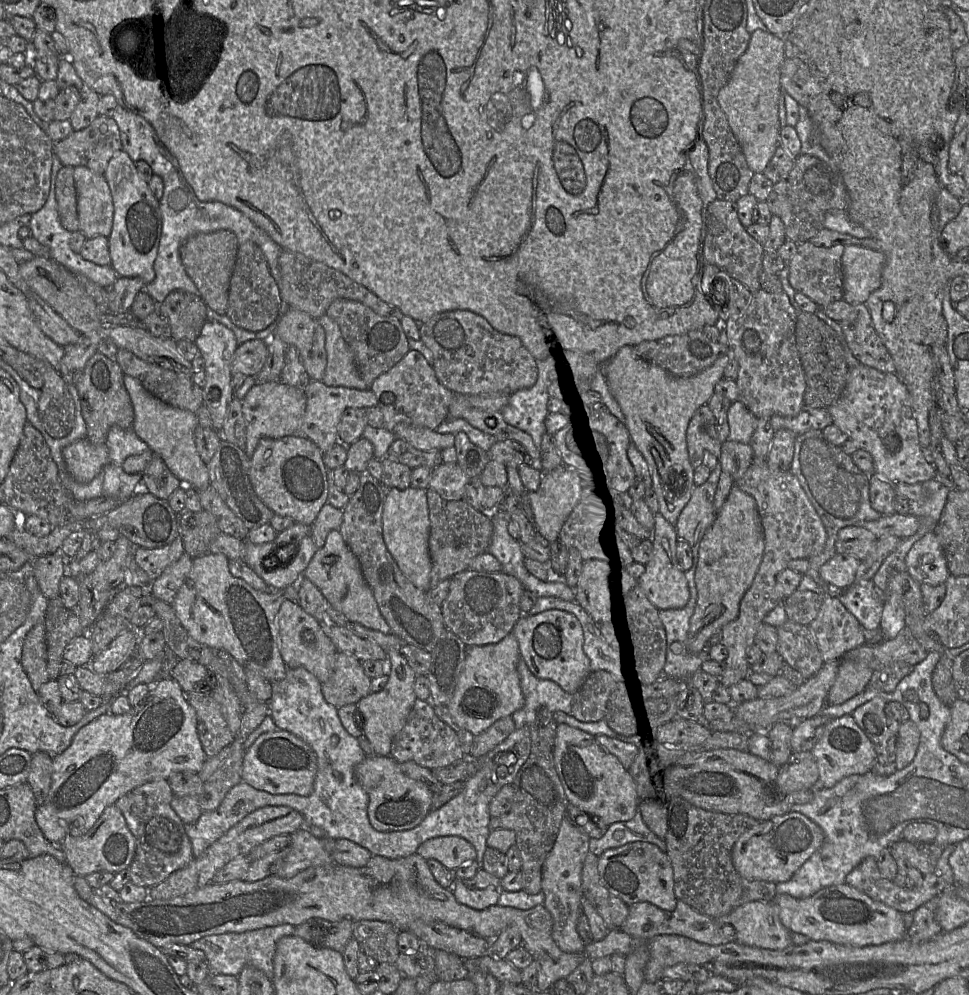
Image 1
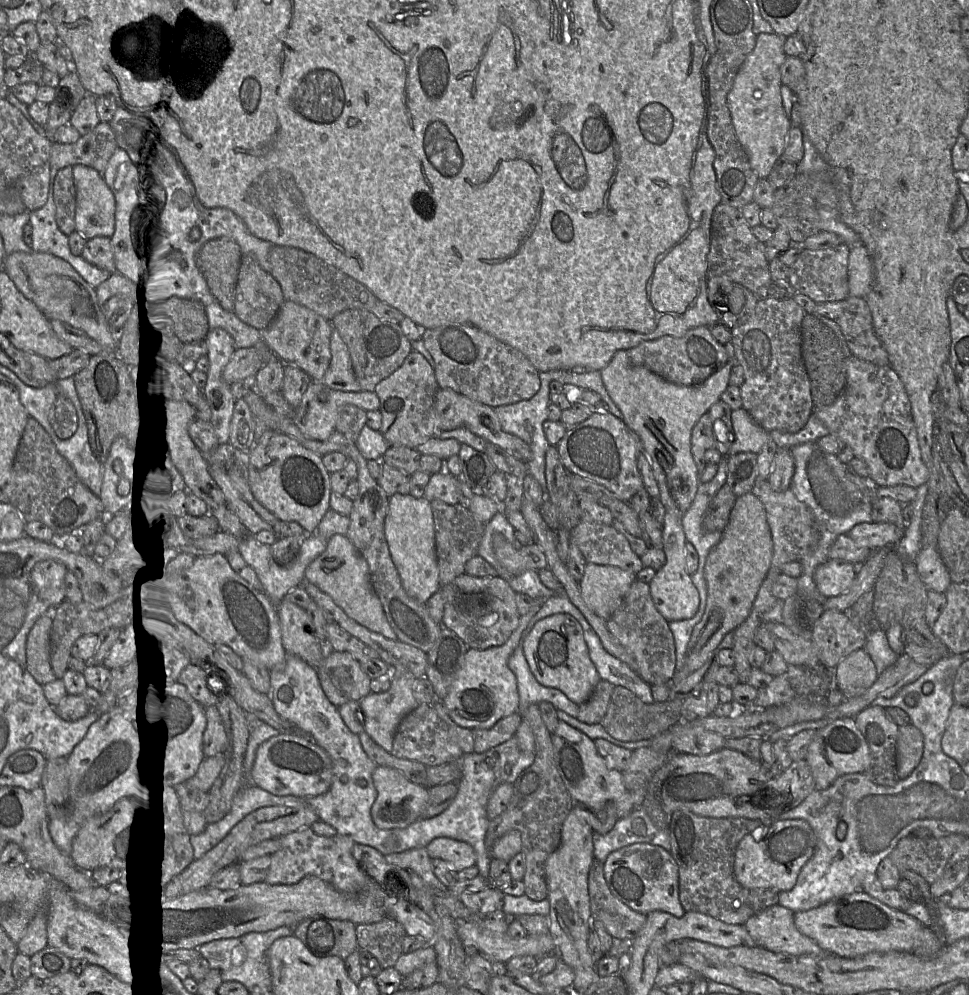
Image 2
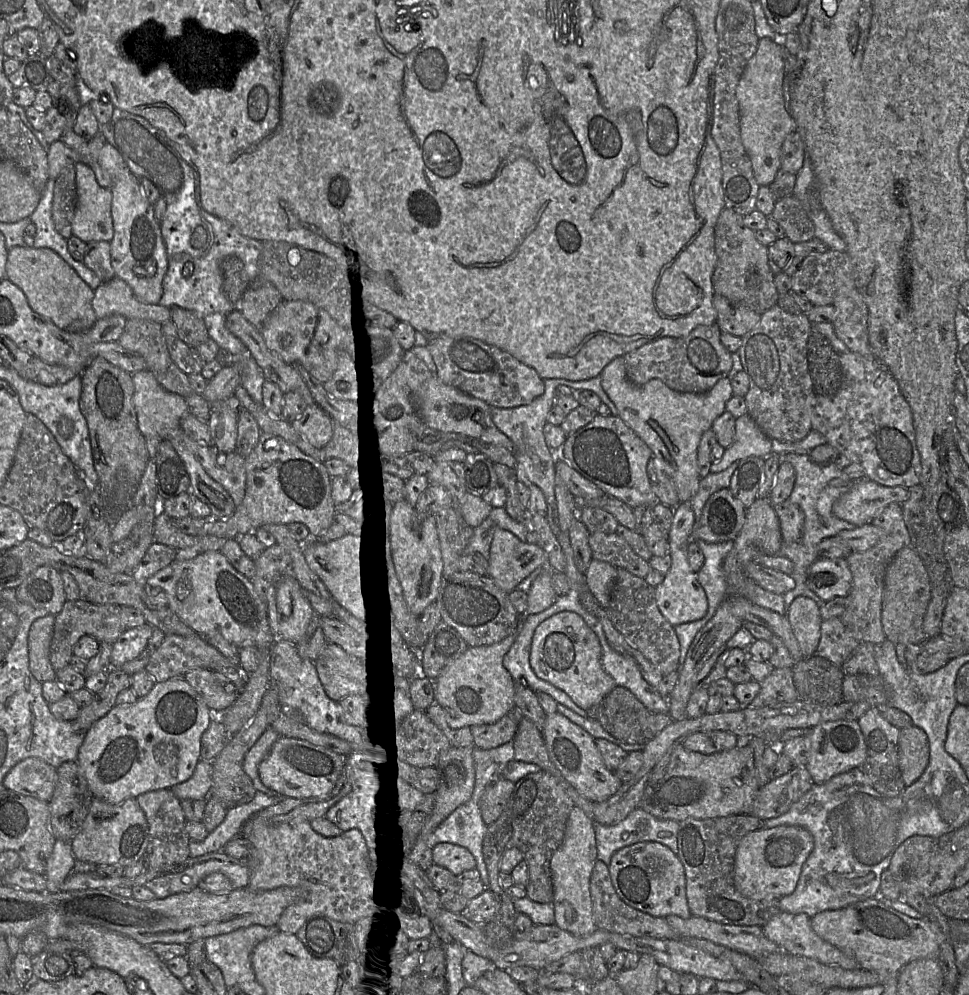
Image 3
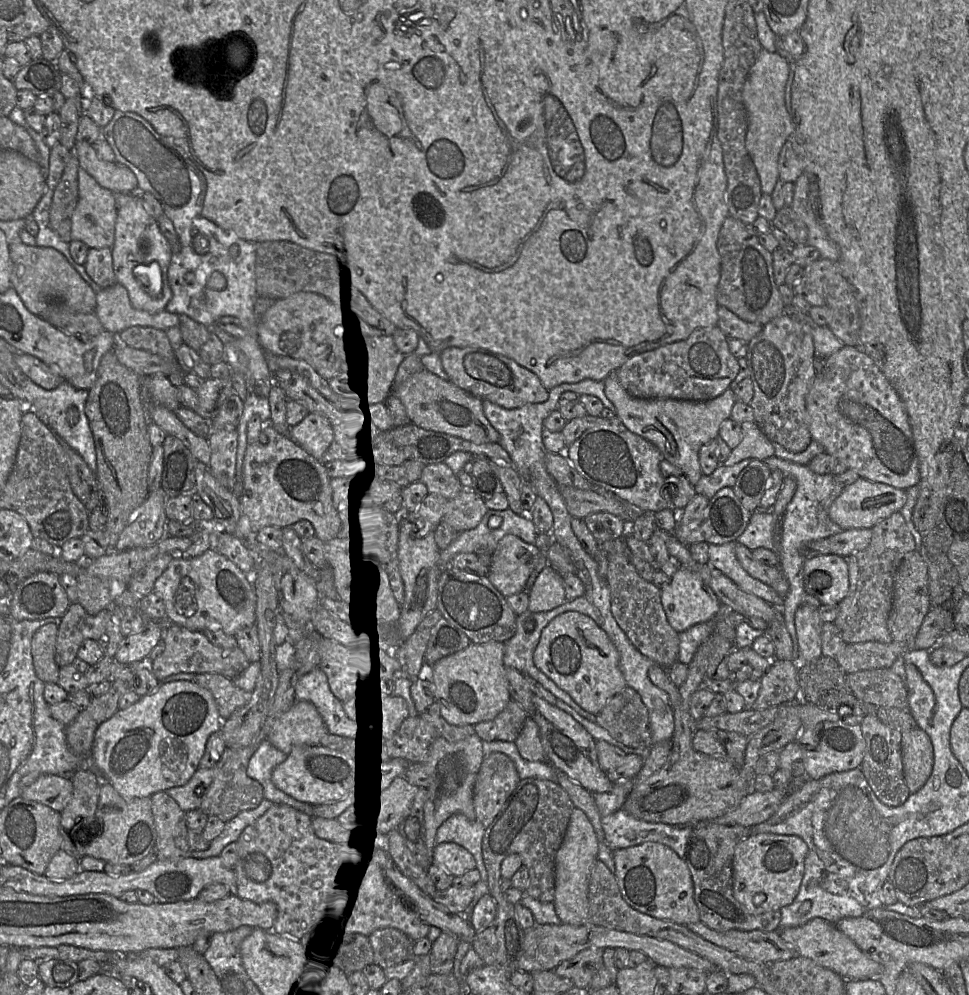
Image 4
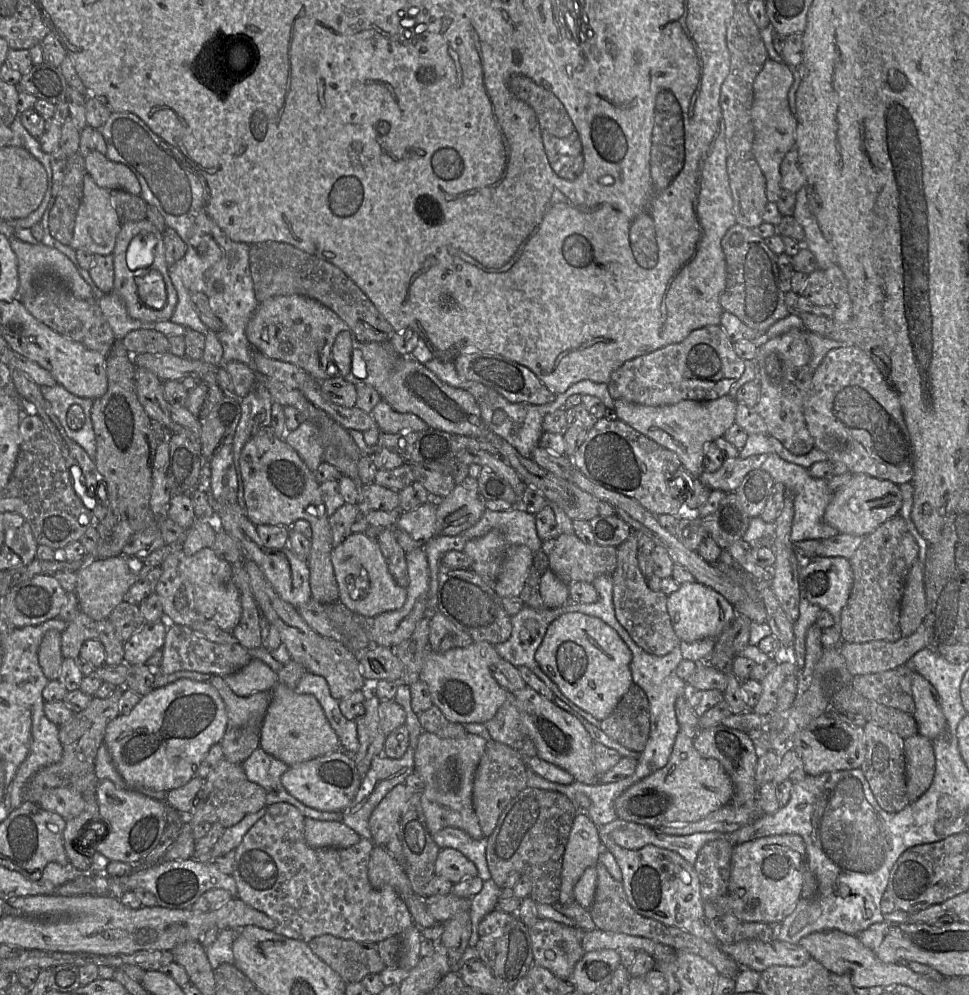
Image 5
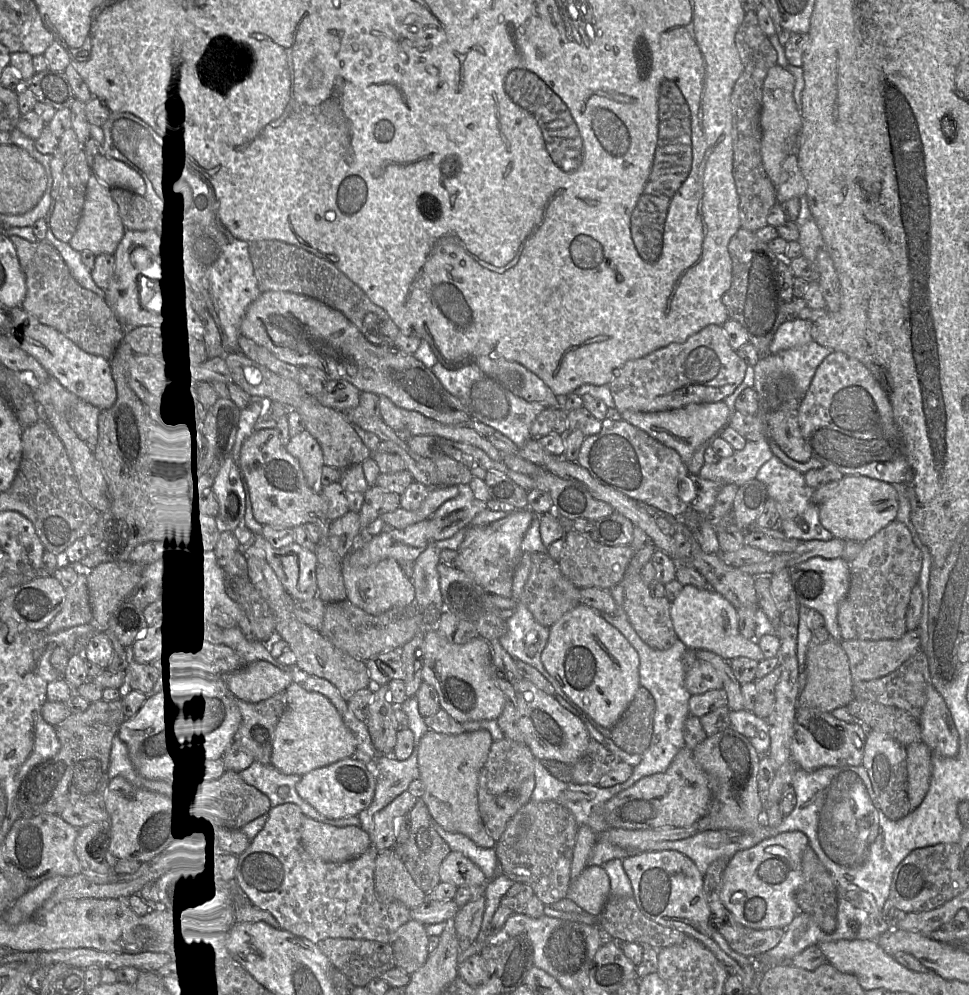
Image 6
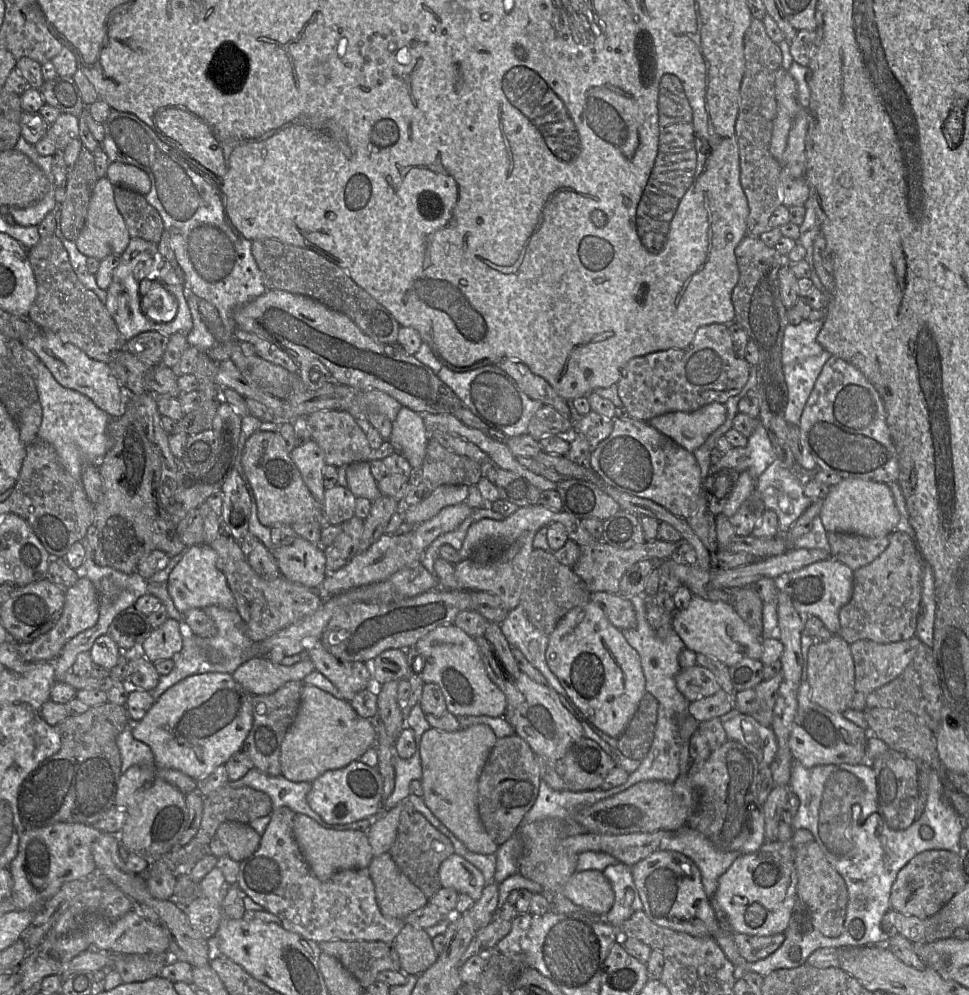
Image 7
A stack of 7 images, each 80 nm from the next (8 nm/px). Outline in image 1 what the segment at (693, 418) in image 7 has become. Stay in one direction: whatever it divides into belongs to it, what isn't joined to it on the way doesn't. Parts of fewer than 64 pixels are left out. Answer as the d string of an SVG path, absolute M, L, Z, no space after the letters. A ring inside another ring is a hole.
M626 345L618 350L604 368L609 390L625 416L625 426L631 441L648 463L659 512L674 526L696 487L695 469L689 461L687 449L688 424L696 410L708 404L716 384L724 378L725 368L731 359L732 355L726 354L702 372L681 378L642 359L633 346ZM672 481L676 495L671 491Z

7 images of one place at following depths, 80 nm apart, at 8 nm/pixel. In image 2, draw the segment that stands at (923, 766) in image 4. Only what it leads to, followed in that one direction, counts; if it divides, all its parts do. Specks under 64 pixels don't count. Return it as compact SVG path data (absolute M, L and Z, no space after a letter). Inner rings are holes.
M914 724L899 727L897 738L897 771L900 779L911 775L921 762L924 735Z

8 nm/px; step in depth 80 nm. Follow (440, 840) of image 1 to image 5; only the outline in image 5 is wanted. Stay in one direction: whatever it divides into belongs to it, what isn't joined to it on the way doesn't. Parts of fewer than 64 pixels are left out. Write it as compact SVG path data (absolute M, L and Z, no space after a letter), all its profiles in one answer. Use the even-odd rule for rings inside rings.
M442 848L435 862L435 874L456 884L464 879L478 876L478 870L460 851Z

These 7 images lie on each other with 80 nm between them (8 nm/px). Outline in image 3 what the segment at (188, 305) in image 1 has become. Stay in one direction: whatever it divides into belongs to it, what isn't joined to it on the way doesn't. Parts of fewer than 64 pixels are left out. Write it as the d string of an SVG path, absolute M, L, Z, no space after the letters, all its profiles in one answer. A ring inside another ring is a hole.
M173 306L170 308L171 321L177 329L177 337L195 349L208 340L209 335L204 318L192 310Z

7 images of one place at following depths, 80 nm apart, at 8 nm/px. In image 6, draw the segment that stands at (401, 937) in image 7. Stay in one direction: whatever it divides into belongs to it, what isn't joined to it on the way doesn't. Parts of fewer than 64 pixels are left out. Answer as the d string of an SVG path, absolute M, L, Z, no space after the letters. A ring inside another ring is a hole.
M410 919L398 929L390 941L396 966L408 975L413 974L427 961L428 943L425 925Z

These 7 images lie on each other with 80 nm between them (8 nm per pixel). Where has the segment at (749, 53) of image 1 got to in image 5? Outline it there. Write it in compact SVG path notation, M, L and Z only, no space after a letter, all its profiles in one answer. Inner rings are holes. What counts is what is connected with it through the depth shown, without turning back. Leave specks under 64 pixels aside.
M768 58L753 86L751 118L754 127L753 154L766 179L768 201L776 203L782 191L780 163L787 152L795 148L797 121L788 103L788 91L793 83L791 67L787 63Z

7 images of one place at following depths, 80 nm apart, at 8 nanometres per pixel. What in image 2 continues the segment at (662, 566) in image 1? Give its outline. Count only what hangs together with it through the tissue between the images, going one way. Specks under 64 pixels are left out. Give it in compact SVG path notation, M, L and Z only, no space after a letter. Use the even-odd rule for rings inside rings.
M678 509L666 510L662 524L663 551L666 555L666 562L662 568L656 571L654 578L649 582L653 602L657 610L669 622L692 618L700 604L699 592L686 570L685 544L687 539L682 526L683 514L679 513Z

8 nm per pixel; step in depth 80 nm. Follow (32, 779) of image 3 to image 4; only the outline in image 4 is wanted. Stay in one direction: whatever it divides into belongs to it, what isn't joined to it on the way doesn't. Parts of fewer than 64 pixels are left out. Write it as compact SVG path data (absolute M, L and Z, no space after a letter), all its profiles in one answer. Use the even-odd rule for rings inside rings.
M44 774L22 790L20 797L61 812L70 801L73 785L68 776Z

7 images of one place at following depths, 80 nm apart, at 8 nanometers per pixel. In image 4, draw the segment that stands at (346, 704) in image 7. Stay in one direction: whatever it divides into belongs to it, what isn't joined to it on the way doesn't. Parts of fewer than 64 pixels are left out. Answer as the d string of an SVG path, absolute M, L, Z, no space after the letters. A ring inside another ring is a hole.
M296 700L273 724L266 739L278 750L288 755L298 746L320 746L321 739L328 734L327 727L317 708L308 701Z

